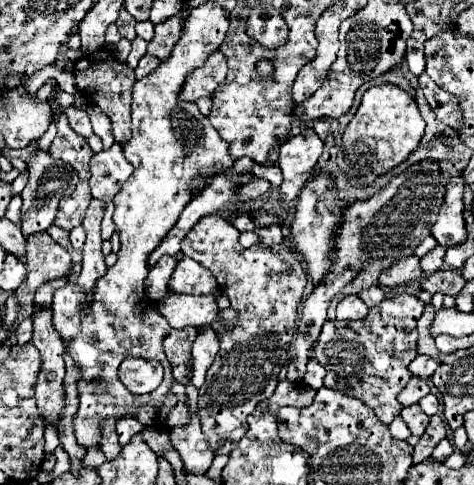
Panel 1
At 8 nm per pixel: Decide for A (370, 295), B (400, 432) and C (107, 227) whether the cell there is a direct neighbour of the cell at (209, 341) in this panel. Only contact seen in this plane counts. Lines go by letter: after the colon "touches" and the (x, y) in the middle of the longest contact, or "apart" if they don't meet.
A: apart
B: apart
C: apart

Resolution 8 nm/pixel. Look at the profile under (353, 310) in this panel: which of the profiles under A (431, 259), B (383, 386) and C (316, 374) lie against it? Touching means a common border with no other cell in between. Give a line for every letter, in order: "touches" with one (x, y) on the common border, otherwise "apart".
A: apart
B: touches (354, 319)
C: apart

